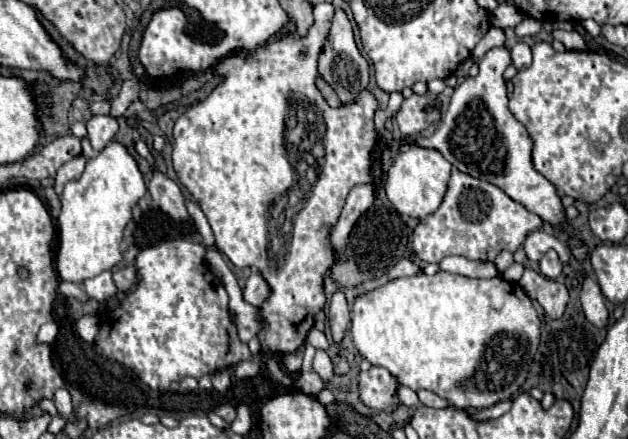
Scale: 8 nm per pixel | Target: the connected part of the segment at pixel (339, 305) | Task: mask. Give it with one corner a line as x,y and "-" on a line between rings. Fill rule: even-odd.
336,291
330,299
330,307
328,307
328,321
330,321
330,329
334,335
334,341
340,341
344,335
344,329
350,323
350,309
348,309
348,301
346,295
342,291

